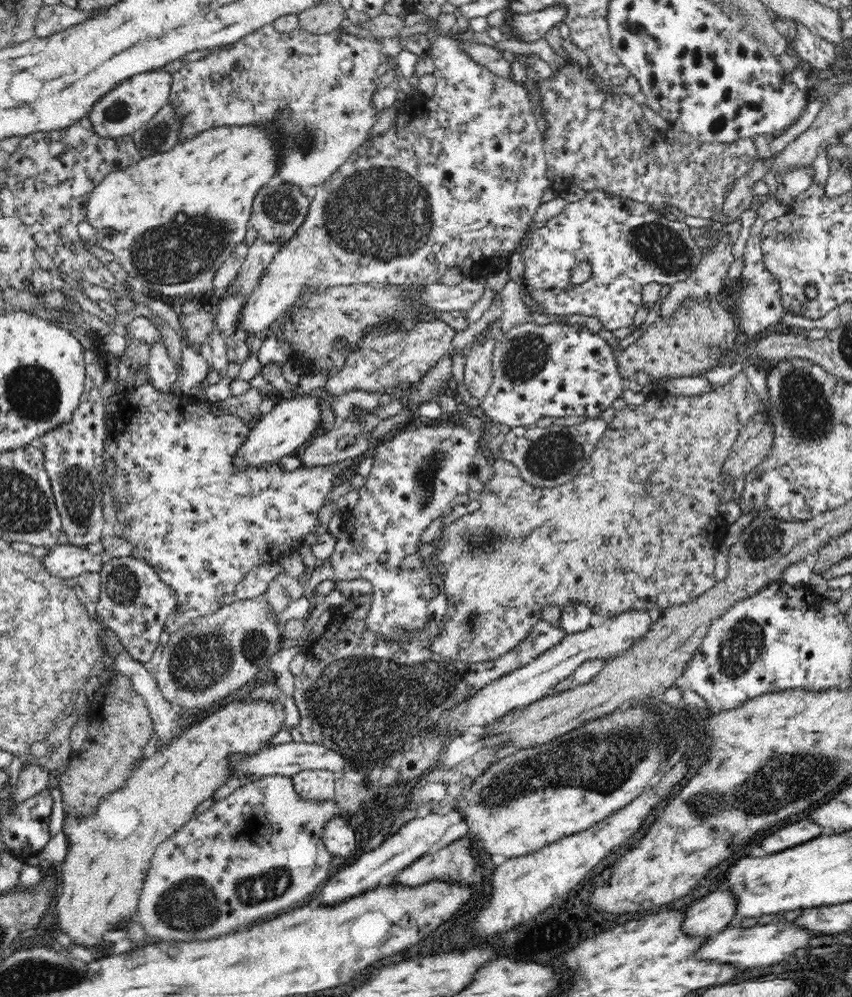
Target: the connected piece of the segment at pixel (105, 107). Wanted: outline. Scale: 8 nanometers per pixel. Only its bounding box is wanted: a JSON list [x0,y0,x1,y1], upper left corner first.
[87,69,172,139]

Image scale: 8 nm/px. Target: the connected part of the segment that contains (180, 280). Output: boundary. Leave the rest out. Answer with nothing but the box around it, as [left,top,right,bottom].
[86,126,278,296]

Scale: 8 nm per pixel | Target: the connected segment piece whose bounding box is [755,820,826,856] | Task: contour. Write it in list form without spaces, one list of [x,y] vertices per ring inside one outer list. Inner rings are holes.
[[[802,820],[802,822],[790,824],[790,826],[778,828],[777,831],[760,839],[755,846],[755,852],[759,856],[776,854],[776,852],[782,852],[790,846],[798,846],[802,842],[808,842],[808,840],[825,833],[825,828],[820,828],[818,824]]]

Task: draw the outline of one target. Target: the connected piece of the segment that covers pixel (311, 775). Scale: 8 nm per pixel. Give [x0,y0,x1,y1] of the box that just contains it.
[291,770,334,802]

